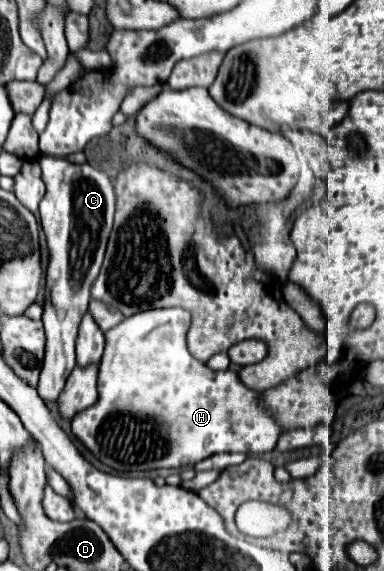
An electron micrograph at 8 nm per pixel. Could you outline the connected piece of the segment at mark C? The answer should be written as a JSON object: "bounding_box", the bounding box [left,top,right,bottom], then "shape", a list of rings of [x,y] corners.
{"bounding_box":[36,156,116,400],"shape":[[[42,156],[38,162],[46,184],[46,194],[40,202],[40,224],[46,234],[48,268],[42,314],[46,330],[46,356],[36,390],[44,400],[56,400],[66,384],[66,378],[76,366],[74,344],[78,324],[88,312],[90,288],[102,266],[108,234],[112,230],[116,196],[110,178],[88,164],[72,164],[54,156]]]}

